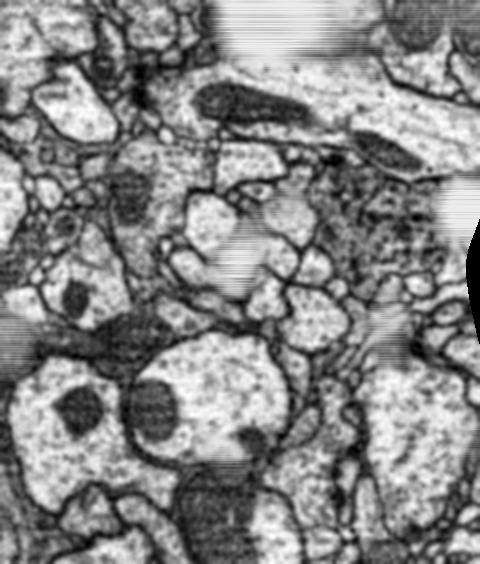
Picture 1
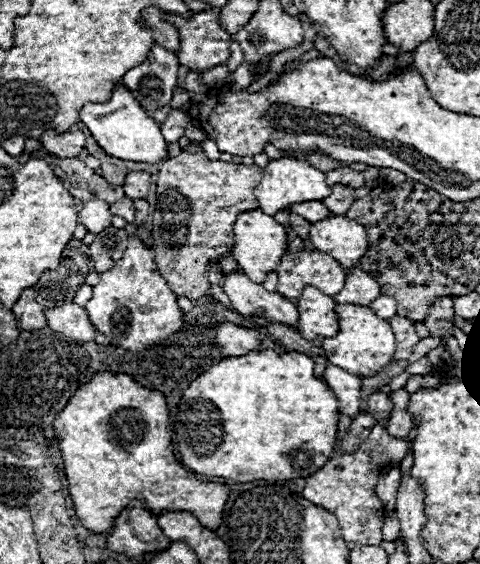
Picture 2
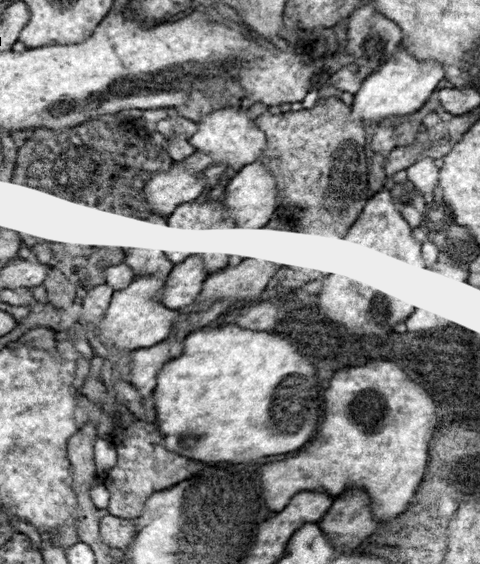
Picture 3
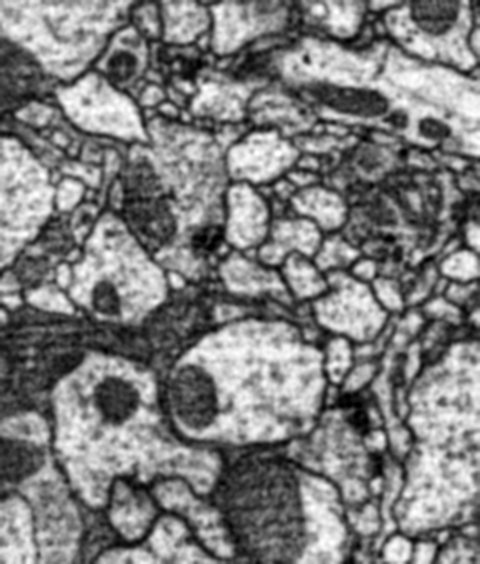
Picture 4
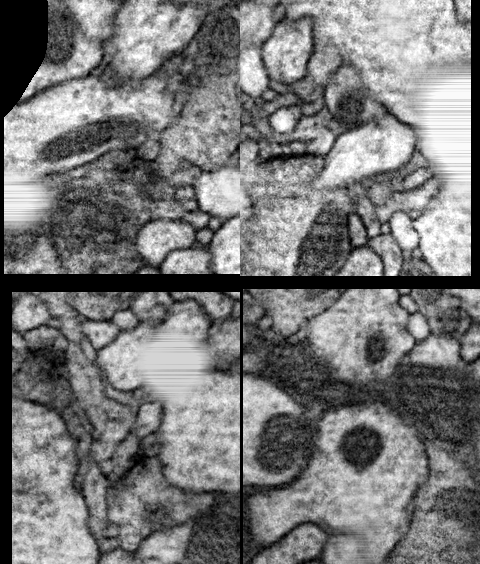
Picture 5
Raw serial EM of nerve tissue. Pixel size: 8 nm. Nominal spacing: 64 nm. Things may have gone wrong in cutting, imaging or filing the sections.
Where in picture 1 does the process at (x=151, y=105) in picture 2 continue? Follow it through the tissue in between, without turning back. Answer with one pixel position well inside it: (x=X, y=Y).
(x=105, y=68)

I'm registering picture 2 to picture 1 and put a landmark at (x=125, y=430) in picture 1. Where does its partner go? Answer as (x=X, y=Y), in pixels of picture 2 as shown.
(x=169, y=446)

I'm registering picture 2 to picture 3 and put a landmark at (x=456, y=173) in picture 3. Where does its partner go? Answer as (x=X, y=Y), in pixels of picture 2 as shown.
(x=62, y=216)

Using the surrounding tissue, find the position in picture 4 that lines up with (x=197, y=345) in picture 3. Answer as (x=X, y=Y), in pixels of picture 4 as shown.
(x=283, y=331)

